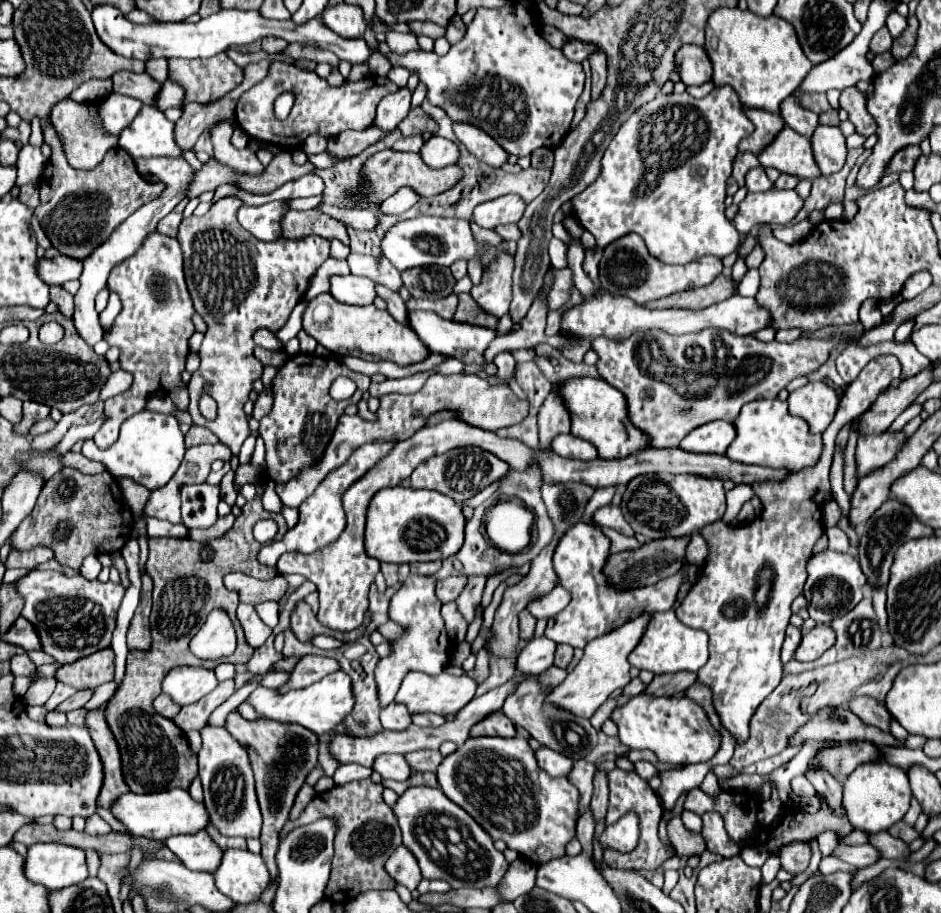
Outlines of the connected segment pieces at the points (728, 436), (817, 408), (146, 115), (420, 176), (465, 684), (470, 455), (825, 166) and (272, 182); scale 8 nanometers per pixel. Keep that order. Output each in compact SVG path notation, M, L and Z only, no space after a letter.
M716 420L716 422L708 422L704 426L692 430L678 446L688 452L724 454L734 438L736 438L734 424L724 422L724 420Z
M808 382L788 396L790 414L804 418L812 432L824 432L832 422L836 408L838 396L824 382Z
M144 106L134 122L120 132L118 144L134 160L156 156L182 158L182 148L174 138L174 124L152 106Z
M382 150L382 152L378 152L378 154L368 158L368 164L364 164L364 176L368 176L368 184L372 184L372 188L374 188L372 200L376 200L376 204L380 204L382 200L392 196L402 186L412 188L418 196L436 196L436 194L452 188L452 184L460 182L464 174L462 174L462 170L456 164L440 168L440 170L434 170L434 168L426 166L422 156L416 154L416 152Z
M408 672L408 676L404 676L402 686L396 694L396 702L406 704L410 714L416 712L432 712L432 714L440 714L440 716L454 716L458 710L462 710L476 694L476 682L468 676L452 676L452 674L438 674L438 676L428 676L422 672Z
M456 448L456 450L450 450L446 454L440 454L440 456L434 456L434 458L428 458L426 462L422 462L412 472L412 488L436 490L436 492L442 492L442 494L454 498L458 504L462 504L464 500L472 498L474 494L478 494L492 482L500 480L504 476L504 472L508 472L508 470L510 470L510 464L496 458L492 452L486 452L482 448Z
M820 126L812 136L814 160L824 176L838 172L846 162L846 138L838 126Z
M280 152L272 158L266 172L262 176L238 176L238 184L248 192L272 192L280 188L284 182L296 180L304 174L312 174L316 168L312 162L306 162L302 166L292 162L290 152Z

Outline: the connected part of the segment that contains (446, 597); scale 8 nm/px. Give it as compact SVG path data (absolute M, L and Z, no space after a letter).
M458 574L458 576L450 576L446 580L440 580L436 584L436 596L440 602L450 602L450 600L456 600L456 596L462 592L466 584L466 576L464 574Z

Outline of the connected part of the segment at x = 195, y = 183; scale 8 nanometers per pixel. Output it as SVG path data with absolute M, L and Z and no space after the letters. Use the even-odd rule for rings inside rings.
M214 158L210 164L206 164L202 170L198 170L194 174L194 180L188 186L186 196L188 198L196 198L206 190L216 190L220 184L234 184L234 174L230 172L230 168L224 168L222 164L218 164Z

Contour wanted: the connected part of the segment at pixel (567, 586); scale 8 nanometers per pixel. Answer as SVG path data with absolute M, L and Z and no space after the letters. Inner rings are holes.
M578 522L574 524L558 542L554 550L554 570L560 578L560 586L572 594L570 604L558 612L550 624L546 626L546 638L554 642L564 642L574 648L584 648L592 638L604 636L626 622L648 614L648 612L664 612L674 606L676 592L684 580L684 574L678 572L668 580L660 580L654 586L632 588L632 590L616 590L604 574L604 566L610 556L610 538L602 534L600 528L592 524Z

